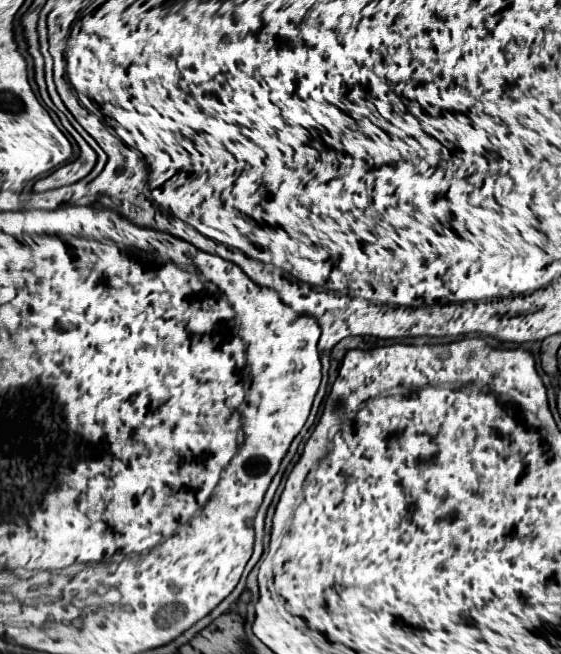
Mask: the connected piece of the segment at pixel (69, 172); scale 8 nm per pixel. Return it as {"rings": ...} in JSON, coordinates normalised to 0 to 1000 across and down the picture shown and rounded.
{"rings":[[[134,199],[127,202],[130,211],[137,214],[141,226],[144,226],[144,235],[137,245],[102,257],[98,263],[91,263],[87,269],[80,272],[70,272],[62,281],[59,281],[59,294],[80,294],[80,291],[94,291],[94,287],[109,287],[109,284],[119,284],[119,281],[130,281],[137,275],[144,275],[148,269],[155,269],[169,248],[173,248],[173,235],[169,229],[144,211],[144,205],[137,205]]]}

